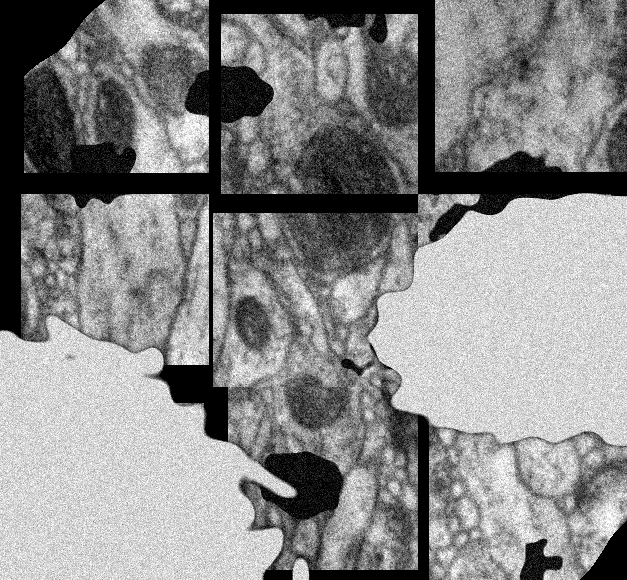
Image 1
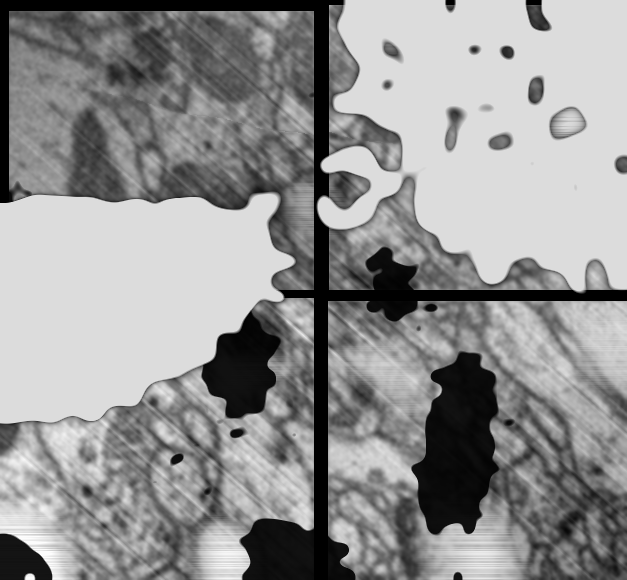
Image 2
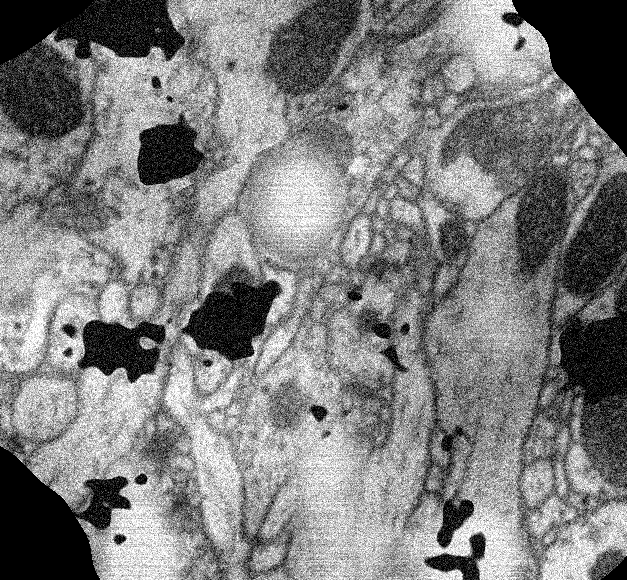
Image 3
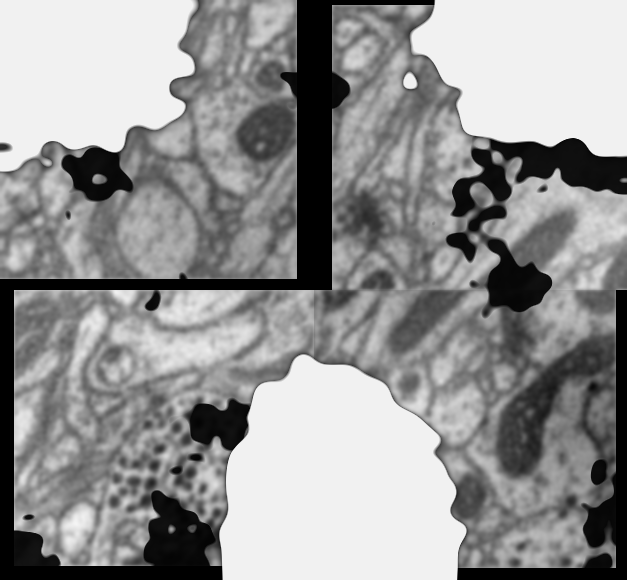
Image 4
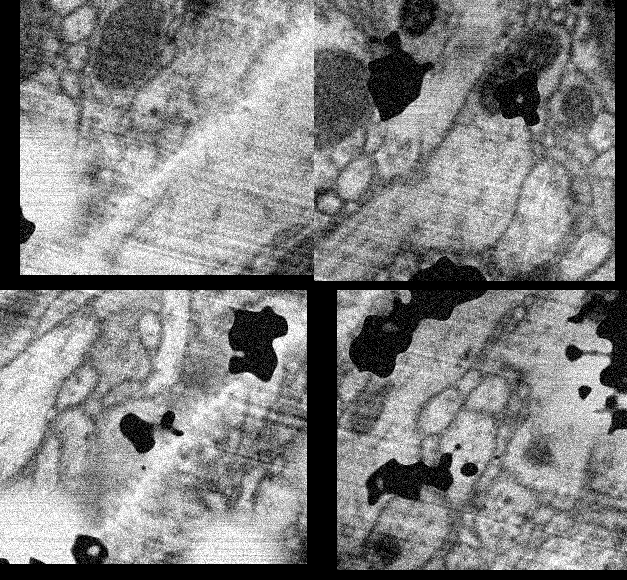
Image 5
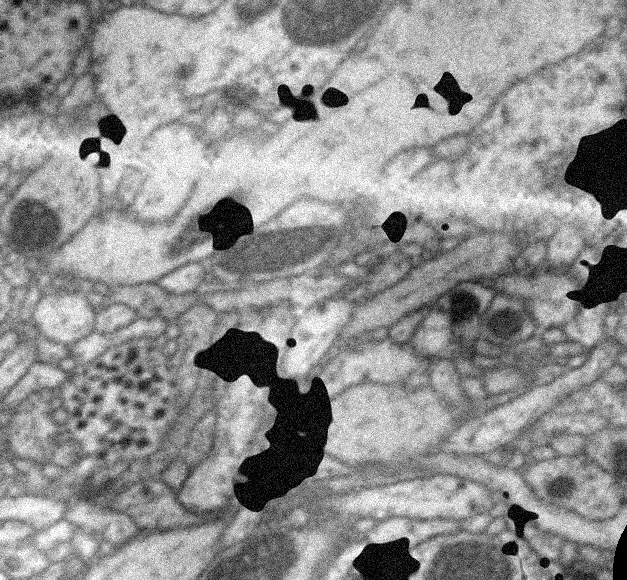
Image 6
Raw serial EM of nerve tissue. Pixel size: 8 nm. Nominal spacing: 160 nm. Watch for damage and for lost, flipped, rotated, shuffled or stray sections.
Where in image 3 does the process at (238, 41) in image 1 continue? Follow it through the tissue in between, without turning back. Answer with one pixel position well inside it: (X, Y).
(458, 75)

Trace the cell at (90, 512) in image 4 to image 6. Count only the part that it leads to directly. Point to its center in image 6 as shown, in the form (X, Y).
(39, 512)

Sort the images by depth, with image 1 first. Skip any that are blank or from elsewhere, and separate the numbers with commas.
1, 3, 2, 5, 6, 4

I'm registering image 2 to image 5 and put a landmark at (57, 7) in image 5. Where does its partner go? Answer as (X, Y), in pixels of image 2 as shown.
(294, 28)

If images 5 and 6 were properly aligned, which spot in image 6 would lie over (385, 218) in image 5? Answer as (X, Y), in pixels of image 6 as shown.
(359, 514)

